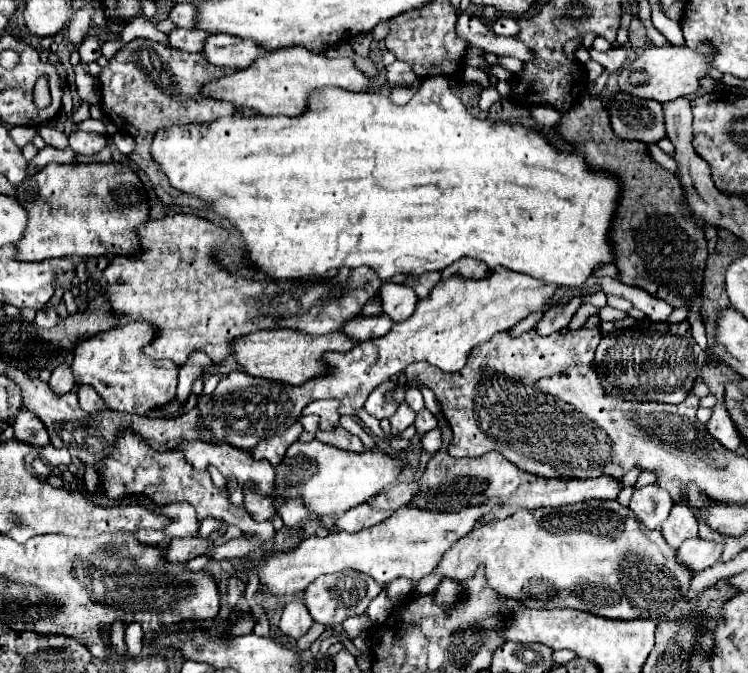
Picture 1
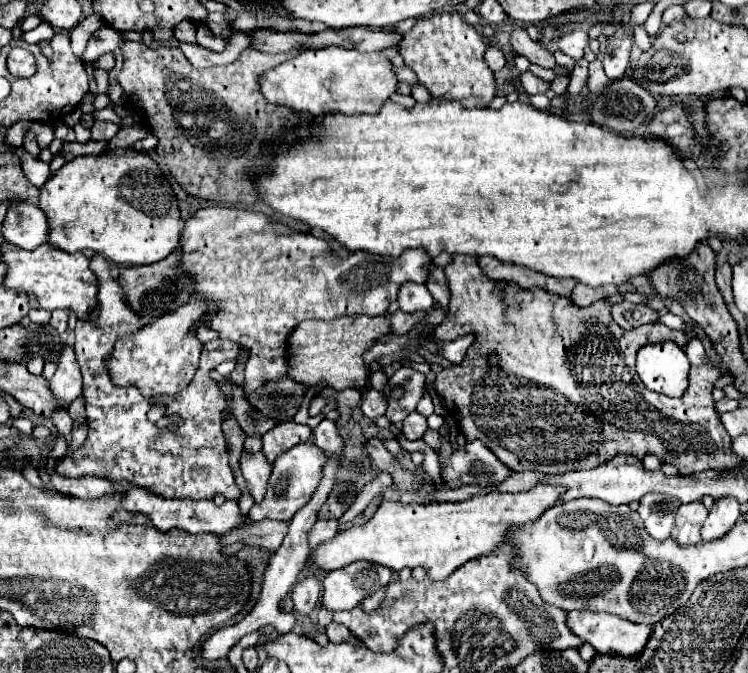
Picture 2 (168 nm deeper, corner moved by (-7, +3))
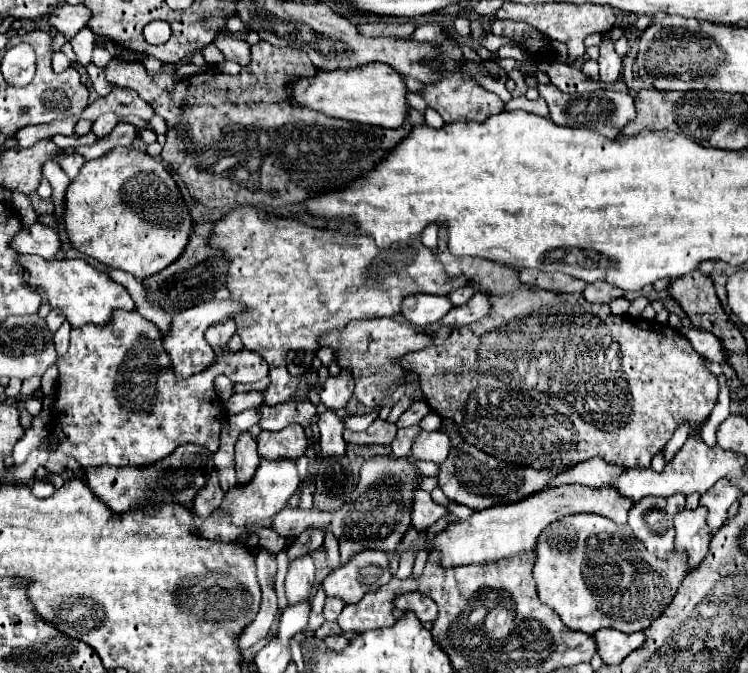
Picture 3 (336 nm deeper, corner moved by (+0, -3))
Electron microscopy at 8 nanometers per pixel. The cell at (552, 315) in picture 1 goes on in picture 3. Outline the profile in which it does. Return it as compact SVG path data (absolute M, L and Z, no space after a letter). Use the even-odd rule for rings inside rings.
M594 283L594 285L588 285L582 295L590 303L610 303L612 299L618 299L624 293L622 293L622 289L610 287L608 283Z

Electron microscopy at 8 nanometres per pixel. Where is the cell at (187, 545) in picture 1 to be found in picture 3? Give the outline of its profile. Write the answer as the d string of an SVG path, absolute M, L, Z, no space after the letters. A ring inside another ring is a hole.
M374 457L366 461L360 469L360 483L358 483L358 499L346 503L342 511L322 513L322 511L302 511L302 509L288 509L280 511L272 517L270 529L278 535L300 535L308 527L328 529L340 541L340 561L346 563L354 553L364 549L378 549L378 551L394 551L398 547L398 539L402 539L402 531L410 527L410 501L414 487L418 487L416 471L408 459L388 457Z

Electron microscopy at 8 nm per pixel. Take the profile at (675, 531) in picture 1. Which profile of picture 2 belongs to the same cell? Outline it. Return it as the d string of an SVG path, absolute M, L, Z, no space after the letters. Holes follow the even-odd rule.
M701 501L689 503L689 505L681 505L677 509L677 517L675 517L675 529L673 529L673 539L679 545L697 545L701 543L701 525L707 517L707 507Z

